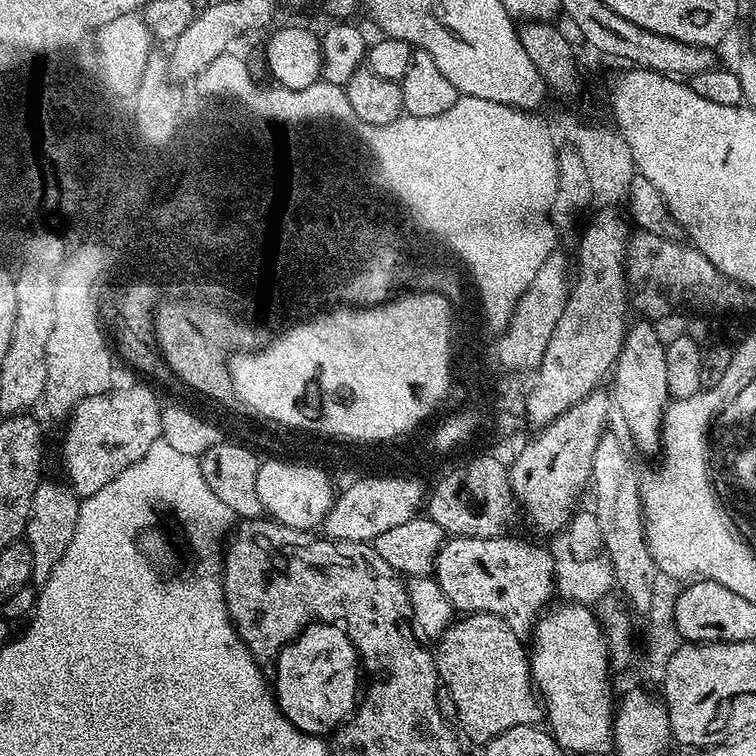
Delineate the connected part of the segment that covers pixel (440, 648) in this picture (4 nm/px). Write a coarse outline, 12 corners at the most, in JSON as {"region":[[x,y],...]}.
{"region":[[488,612],[435,641],[439,683],[483,746],[539,725],[521,637]]}

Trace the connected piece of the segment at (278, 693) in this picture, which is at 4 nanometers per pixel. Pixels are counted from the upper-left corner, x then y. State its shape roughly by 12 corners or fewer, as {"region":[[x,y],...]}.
{"region":[[313,622],[275,653],[280,712],[309,736],[343,724],[356,647]]}

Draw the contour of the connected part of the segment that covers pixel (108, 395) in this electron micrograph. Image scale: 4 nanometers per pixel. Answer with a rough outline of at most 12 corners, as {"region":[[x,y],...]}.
{"region":[[144,384],[87,396],[67,417],[64,472],[81,497],[161,437]]}

